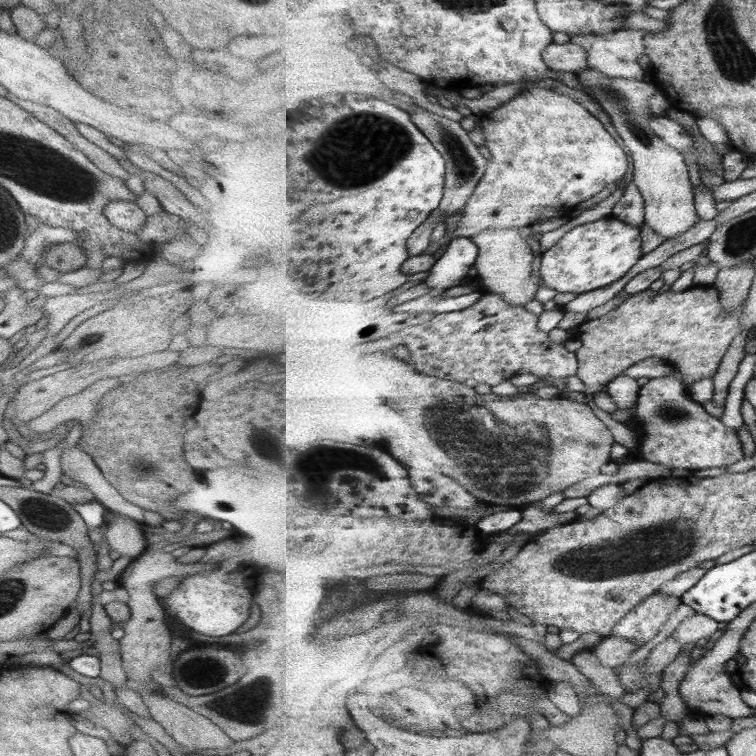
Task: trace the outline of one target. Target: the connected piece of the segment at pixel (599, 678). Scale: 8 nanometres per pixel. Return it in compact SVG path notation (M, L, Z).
M580 649L571 661L593 681L596 688L601 688L604 694L612 698L622 698L627 693L614 667L606 666L594 650Z

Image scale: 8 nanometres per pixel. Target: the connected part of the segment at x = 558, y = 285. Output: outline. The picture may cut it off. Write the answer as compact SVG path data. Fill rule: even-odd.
M606 216L578 225L543 255L545 286L579 295L610 287L622 280L645 257L643 230L619 218Z

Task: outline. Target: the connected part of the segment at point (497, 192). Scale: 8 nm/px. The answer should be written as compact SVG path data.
M524 89L520 96L483 119L485 146L492 152L492 160L458 223L454 233L458 237L473 238L490 229L531 227L550 218L572 216L579 204L600 194L611 184L622 182L630 172L632 158L621 139L580 102L556 91Z

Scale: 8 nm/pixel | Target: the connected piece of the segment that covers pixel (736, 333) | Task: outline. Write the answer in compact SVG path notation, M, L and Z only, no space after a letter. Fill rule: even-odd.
M714 285L695 286L686 292L674 291L673 288L661 294L655 293L651 290L640 291L605 316L587 321L581 326L578 337L583 341L584 347L577 352L581 360L577 376L586 385L584 392L588 396L594 397L596 393L606 391L613 380L624 376L624 371L650 357L669 360L682 372L688 388L704 378L717 376L726 353L744 332L742 320L746 316L748 301L730 313L730 310L726 310L726 306L722 305L724 301L721 298L721 289Z

